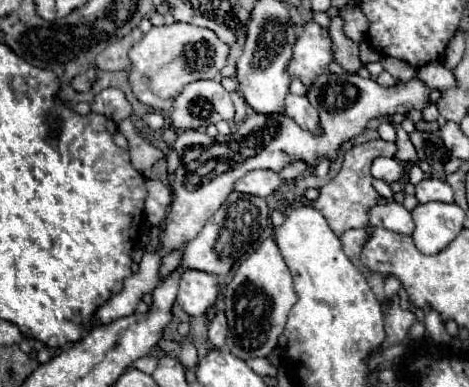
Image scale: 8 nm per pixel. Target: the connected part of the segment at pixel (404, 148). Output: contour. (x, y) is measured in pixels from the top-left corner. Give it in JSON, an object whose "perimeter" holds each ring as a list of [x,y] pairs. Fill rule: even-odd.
{"perimeter":[[[392,123],[392,125],[396,127],[396,133],[398,133],[398,139],[396,139],[396,143],[398,143],[398,153],[396,153],[396,157],[398,157],[400,161],[410,161],[410,163],[418,161],[418,155],[414,153],[414,147],[412,147],[412,143],[410,143],[410,139],[408,139],[408,133],[406,133],[400,125],[396,125],[396,123]]]}

